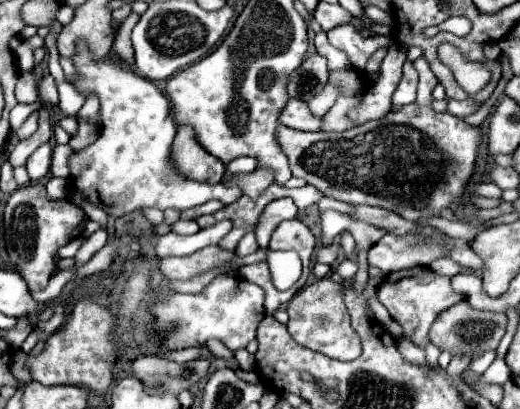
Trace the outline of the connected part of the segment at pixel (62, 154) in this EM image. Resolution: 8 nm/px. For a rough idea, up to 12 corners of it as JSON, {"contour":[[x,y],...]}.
{"contour":[[56,145],[52,153],[50,173],[54,177],[68,177],[68,145]]}

